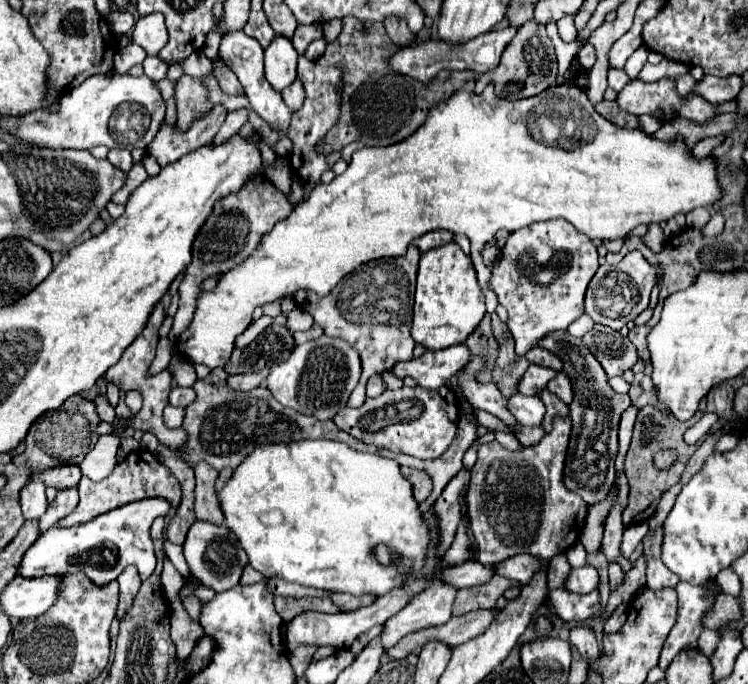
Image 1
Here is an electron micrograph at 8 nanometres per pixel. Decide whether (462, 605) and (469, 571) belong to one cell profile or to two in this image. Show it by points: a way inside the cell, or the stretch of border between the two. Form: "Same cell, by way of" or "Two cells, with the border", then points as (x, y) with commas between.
Two cells, with the border (459, 589), (486, 584), (487, 581), (492, 580), (492, 578), (497, 575)

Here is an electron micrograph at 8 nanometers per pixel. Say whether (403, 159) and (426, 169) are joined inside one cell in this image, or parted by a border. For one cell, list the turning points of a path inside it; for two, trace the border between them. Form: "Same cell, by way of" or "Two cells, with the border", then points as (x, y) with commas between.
Same cell, by way of (414, 166)

